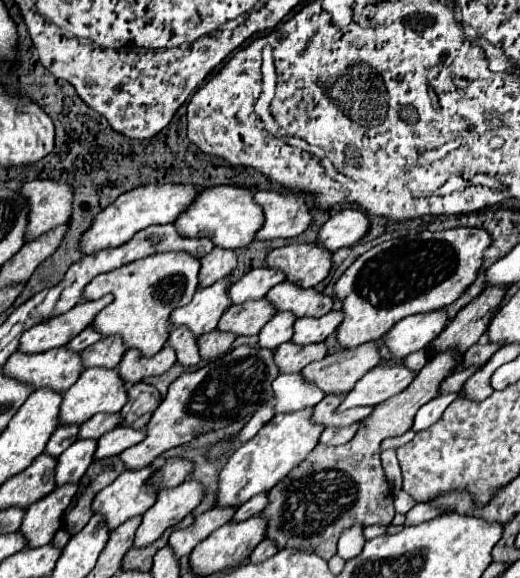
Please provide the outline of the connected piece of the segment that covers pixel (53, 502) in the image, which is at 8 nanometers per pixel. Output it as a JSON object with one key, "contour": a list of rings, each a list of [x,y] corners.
{"contour":[[[62,485],[26,509],[20,525],[20,533],[26,539],[26,547],[34,549],[52,541],[54,533],[60,527],[64,511],[76,495],[76,489],[78,485]]]}

